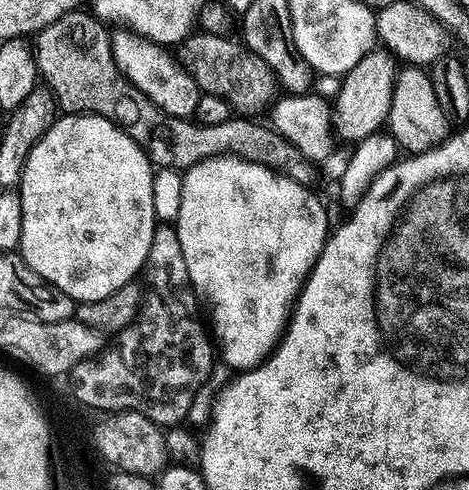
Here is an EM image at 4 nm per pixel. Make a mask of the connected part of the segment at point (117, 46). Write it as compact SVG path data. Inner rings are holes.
M123 26L117 27L111 37L114 62L124 72L124 77L138 86L138 90L142 90L142 94L146 94L150 102L157 104L165 117L188 118L199 109L202 93L196 80L181 66L173 53L172 56L168 53L171 51L167 47L155 44Z

